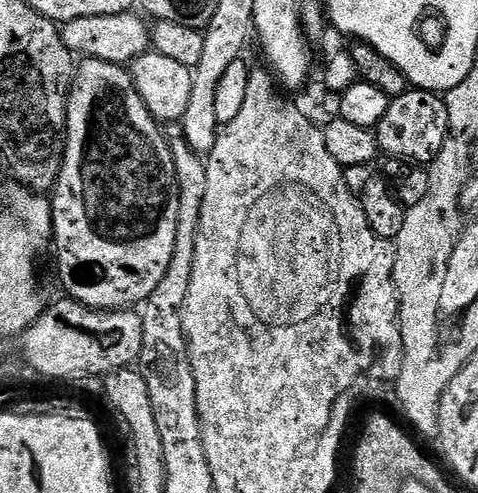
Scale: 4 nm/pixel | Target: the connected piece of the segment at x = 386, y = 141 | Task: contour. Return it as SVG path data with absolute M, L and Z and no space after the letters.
M408 89L400 97L390 101L384 117L379 121L376 134L378 150L382 155L408 159L411 163L429 165L440 152L446 150L450 134L446 100L433 91Z

